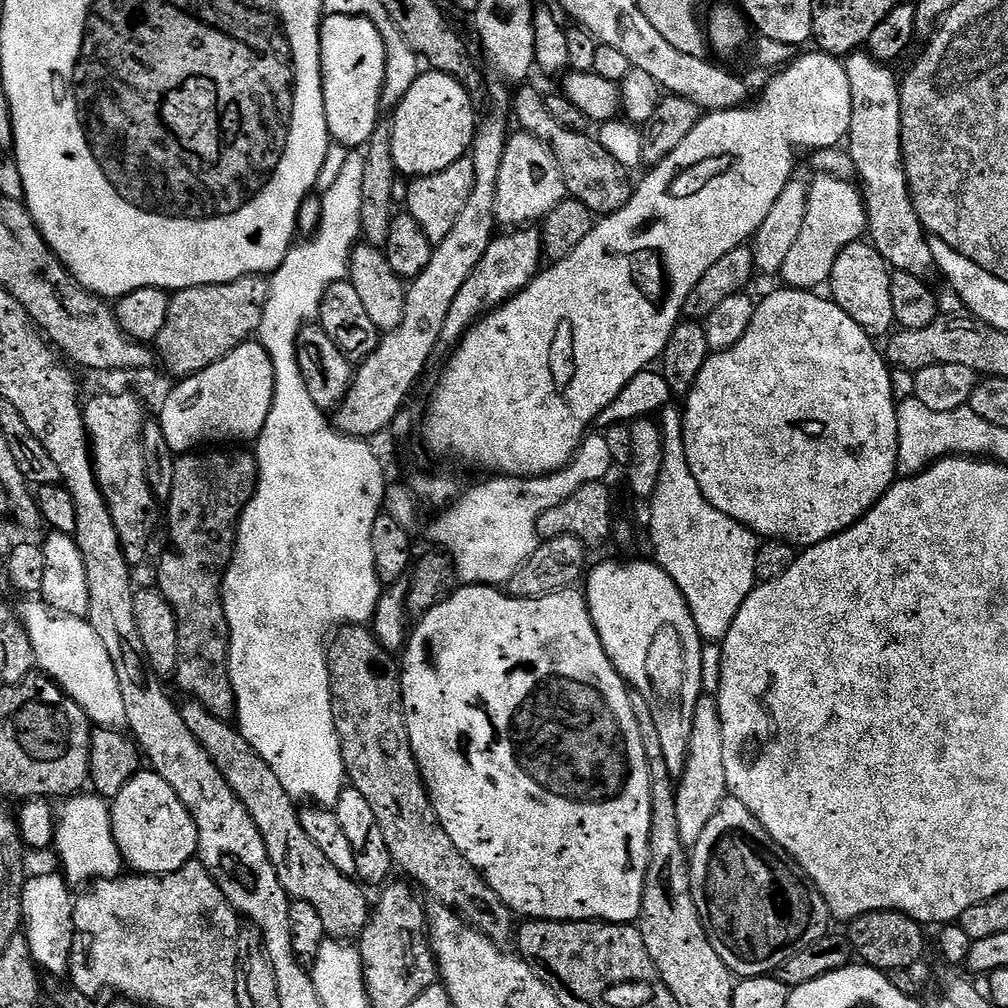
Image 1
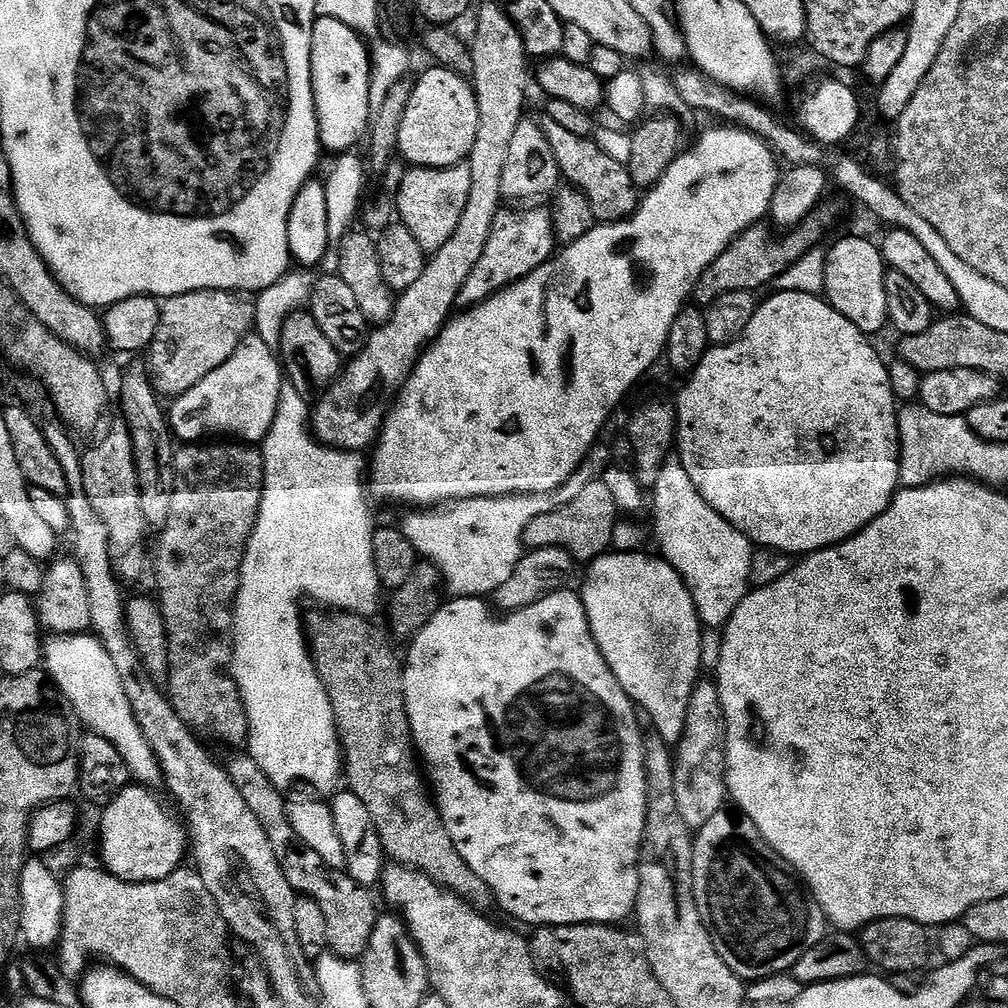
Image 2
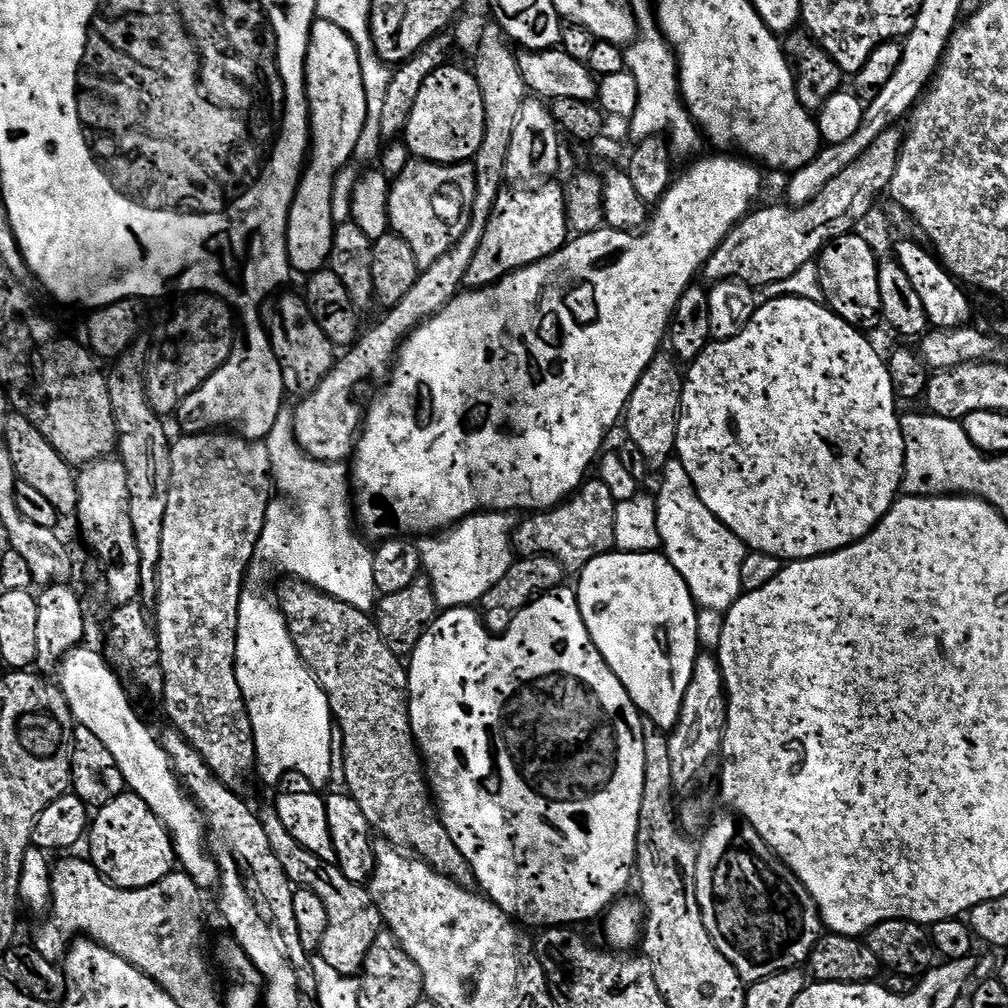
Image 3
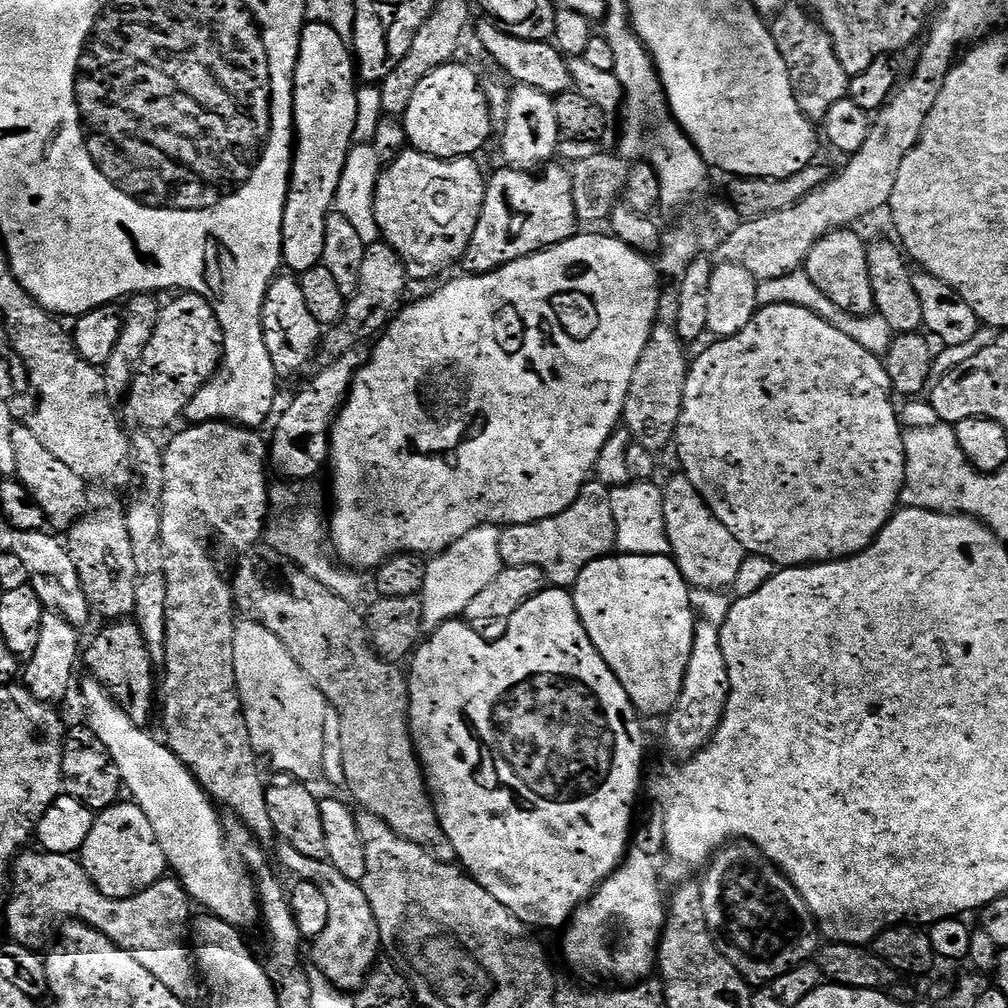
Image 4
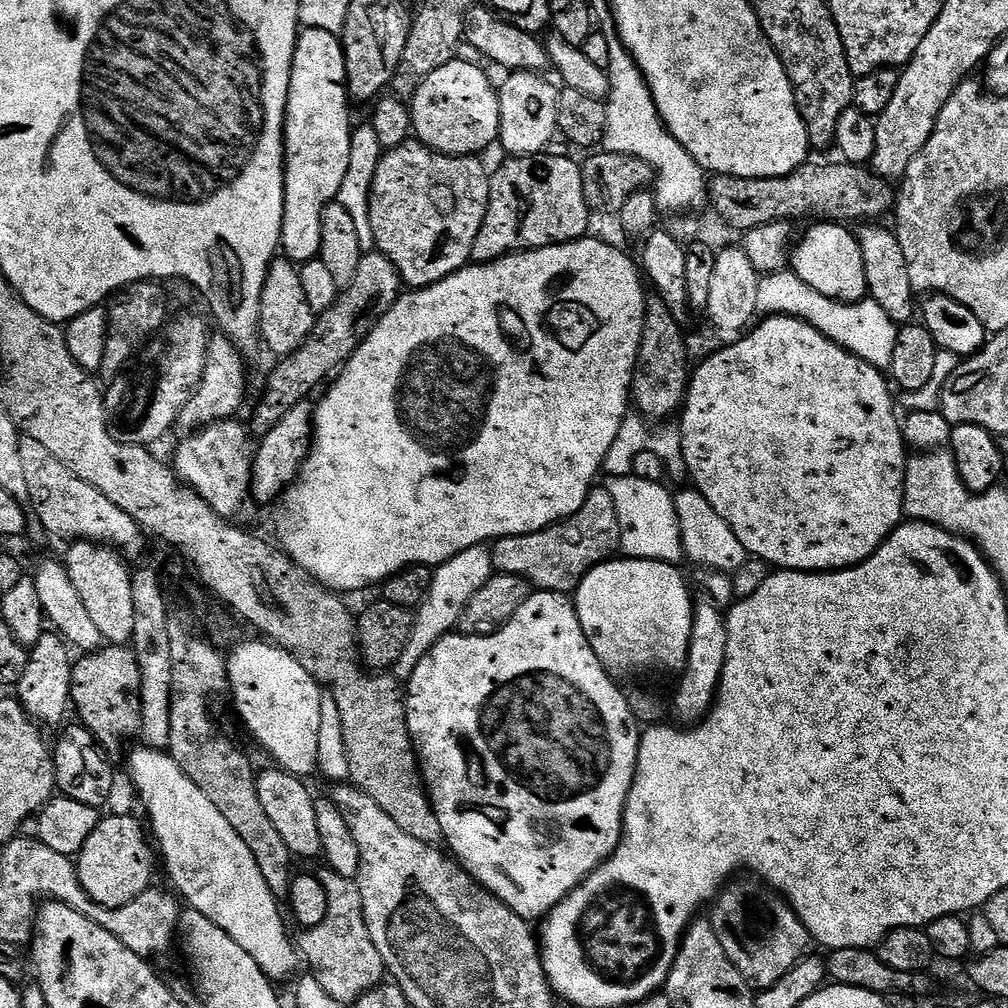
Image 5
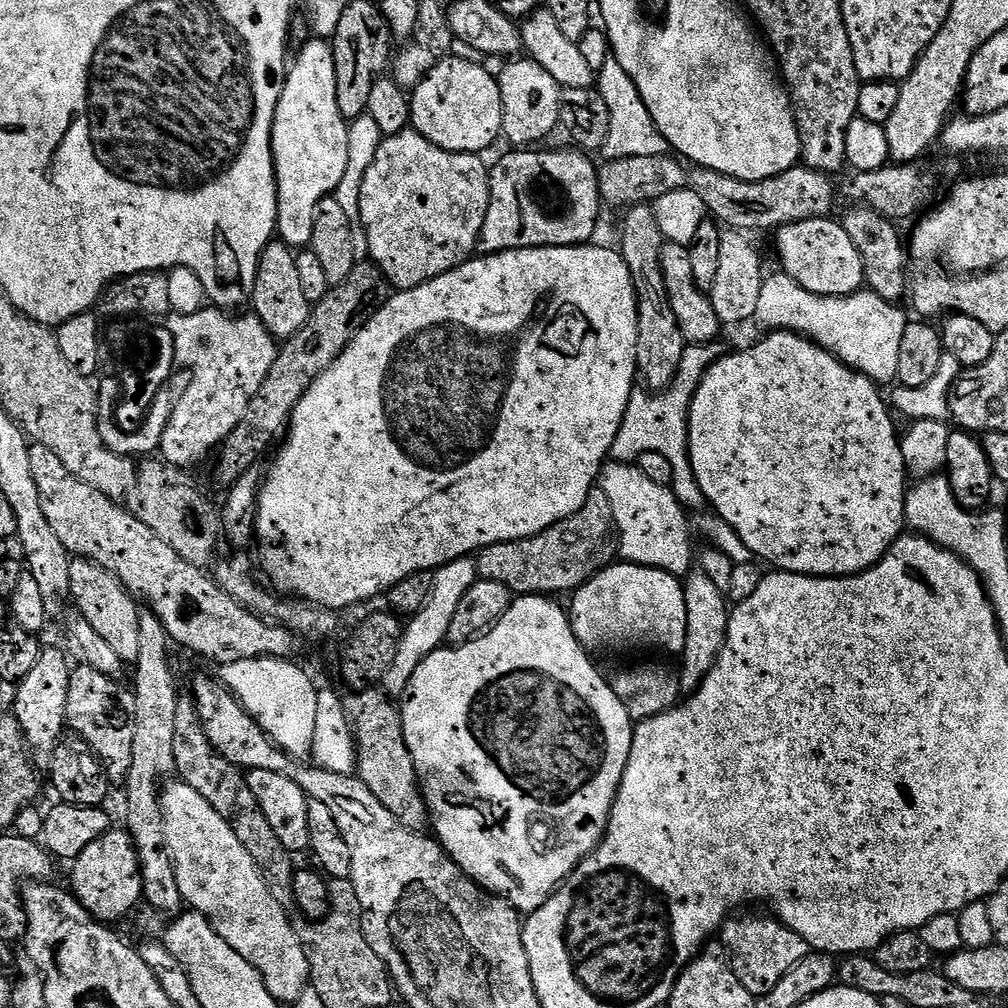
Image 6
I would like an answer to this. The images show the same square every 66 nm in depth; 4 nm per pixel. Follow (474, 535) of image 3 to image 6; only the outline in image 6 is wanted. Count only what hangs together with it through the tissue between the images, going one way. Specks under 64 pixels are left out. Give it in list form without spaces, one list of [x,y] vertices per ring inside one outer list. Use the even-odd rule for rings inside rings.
[[[467,556],[435,569],[430,598],[426,602],[426,606],[422,606],[422,610],[418,610],[415,616],[403,625],[398,654],[394,654],[394,662],[390,666],[390,670],[386,670],[382,681],[385,693],[404,693],[406,686],[410,686],[410,678],[414,678],[414,670],[418,670],[421,662],[447,641],[450,618],[454,618],[454,610],[458,610],[458,602],[462,602],[466,590],[470,590],[470,586],[474,586],[476,579],[478,579],[476,561]]]

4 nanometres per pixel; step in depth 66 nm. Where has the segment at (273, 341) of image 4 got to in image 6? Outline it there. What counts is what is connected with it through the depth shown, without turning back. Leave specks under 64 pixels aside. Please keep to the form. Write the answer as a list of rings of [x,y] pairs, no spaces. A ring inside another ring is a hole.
[[[273,238],[260,255],[250,301],[251,311],[263,322],[269,334],[283,342],[298,334],[302,326],[306,326],[312,313],[312,305],[300,284],[296,252],[283,240]]]

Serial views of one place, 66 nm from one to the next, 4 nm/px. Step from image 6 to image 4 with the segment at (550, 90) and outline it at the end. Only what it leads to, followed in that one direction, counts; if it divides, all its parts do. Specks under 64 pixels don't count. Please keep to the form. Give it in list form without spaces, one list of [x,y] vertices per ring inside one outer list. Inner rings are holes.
[[[516,84],[510,91],[510,106],[506,110],[506,118],[502,125],[504,133],[500,136],[500,152],[504,155],[503,163],[513,168],[536,170],[549,163],[556,152],[556,147],[562,141],[562,133],[558,126],[558,118],[554,118],[554,99],[534,86]]]

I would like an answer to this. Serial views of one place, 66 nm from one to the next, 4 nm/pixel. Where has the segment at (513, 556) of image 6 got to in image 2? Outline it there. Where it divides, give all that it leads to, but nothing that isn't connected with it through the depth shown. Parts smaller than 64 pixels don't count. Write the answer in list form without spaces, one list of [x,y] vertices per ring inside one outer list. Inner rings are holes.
[[[603,479],[592,480],[584,487],[582,494],[560,508],[538,514],[526,526],[524,543],[529,549],[565,548],[578,562],[591,562],[612,548],[614,530],[618,523],[618,509],[614,497]]]

